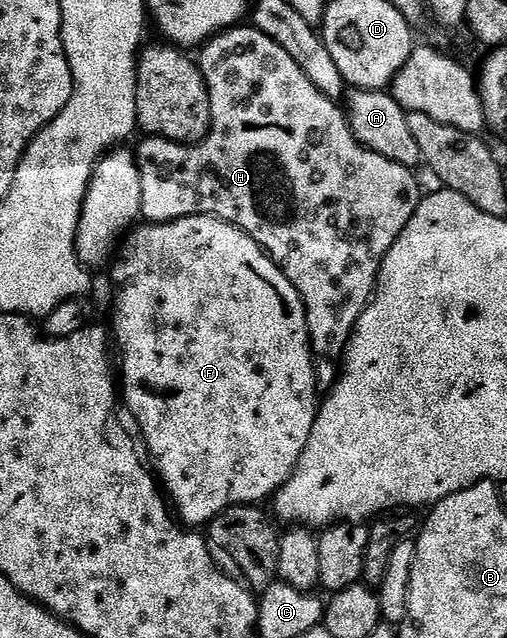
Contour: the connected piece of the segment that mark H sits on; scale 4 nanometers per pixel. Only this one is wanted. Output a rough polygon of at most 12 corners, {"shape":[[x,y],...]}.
{"shape":[[253,25],[202,142],[143,137],[142,218],[238,226],[338,381],[415,171]]}

